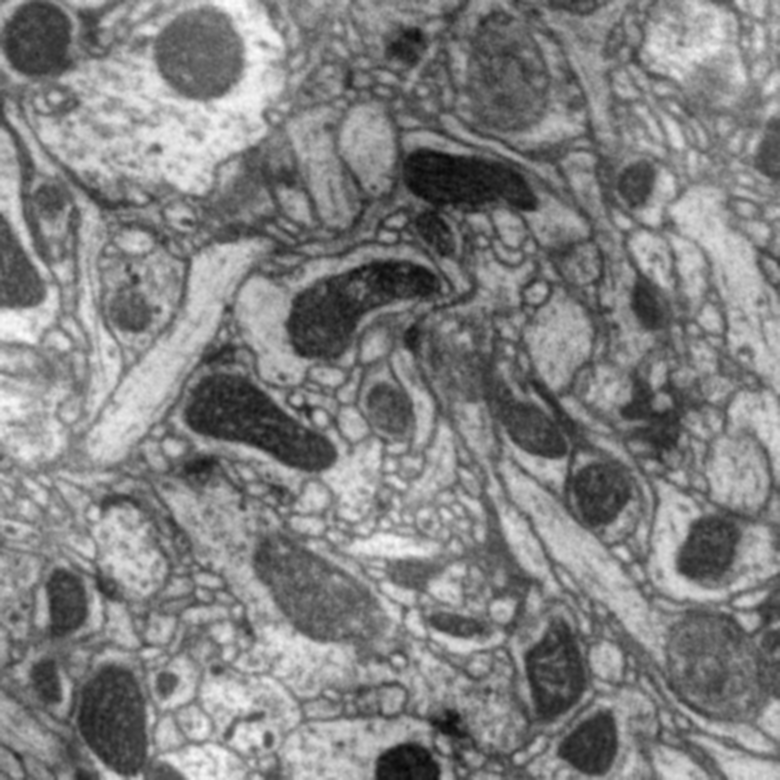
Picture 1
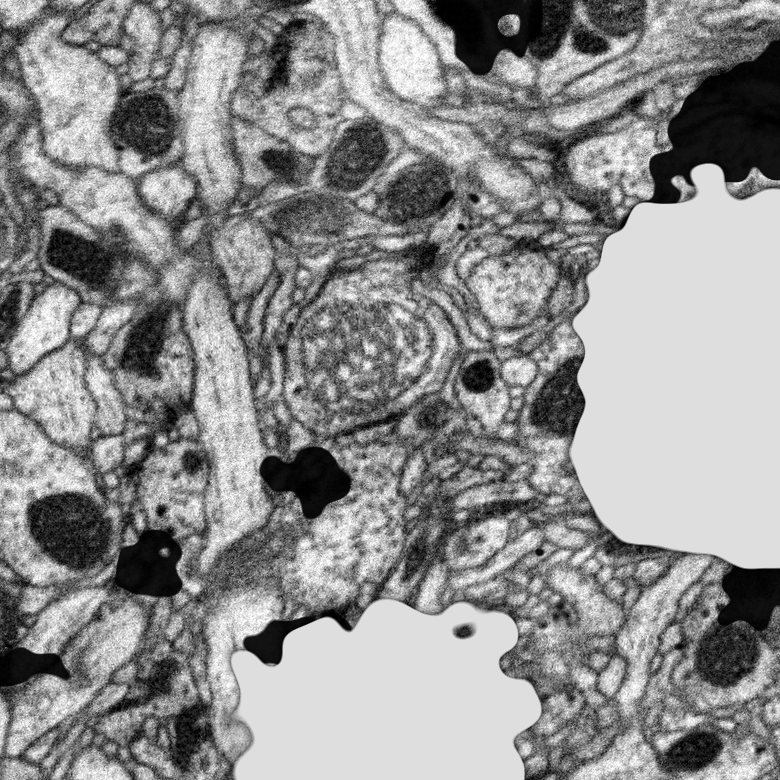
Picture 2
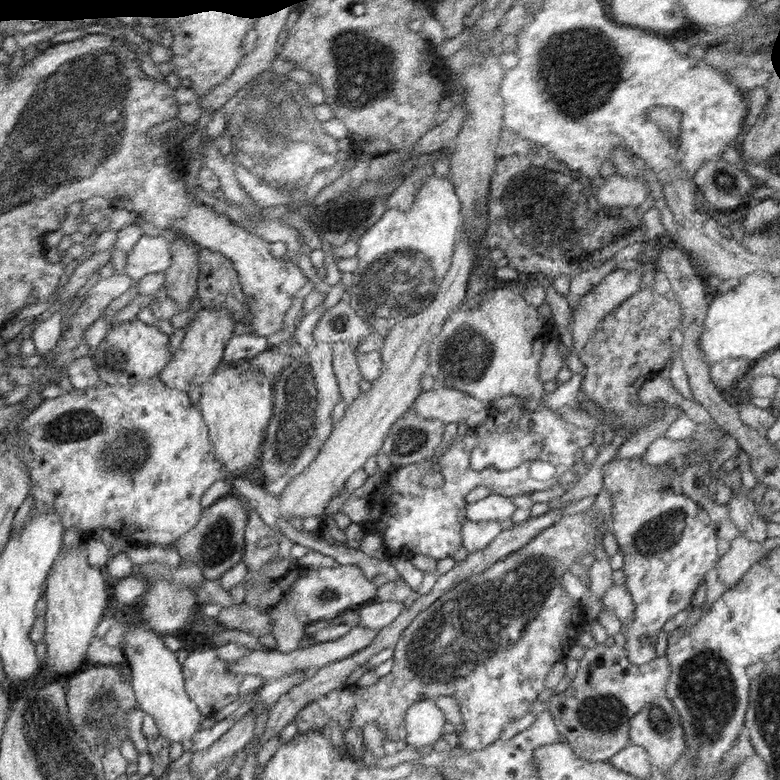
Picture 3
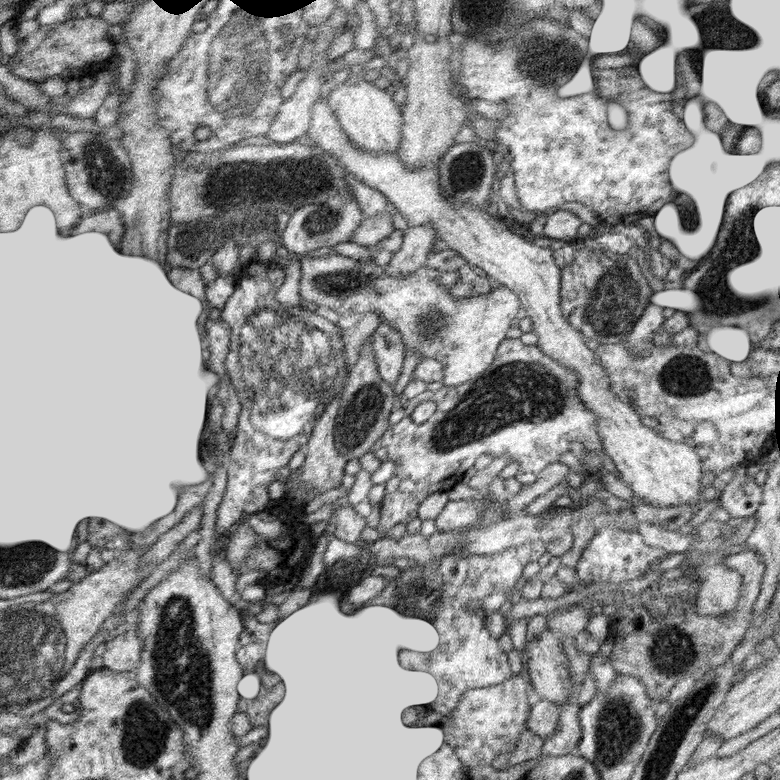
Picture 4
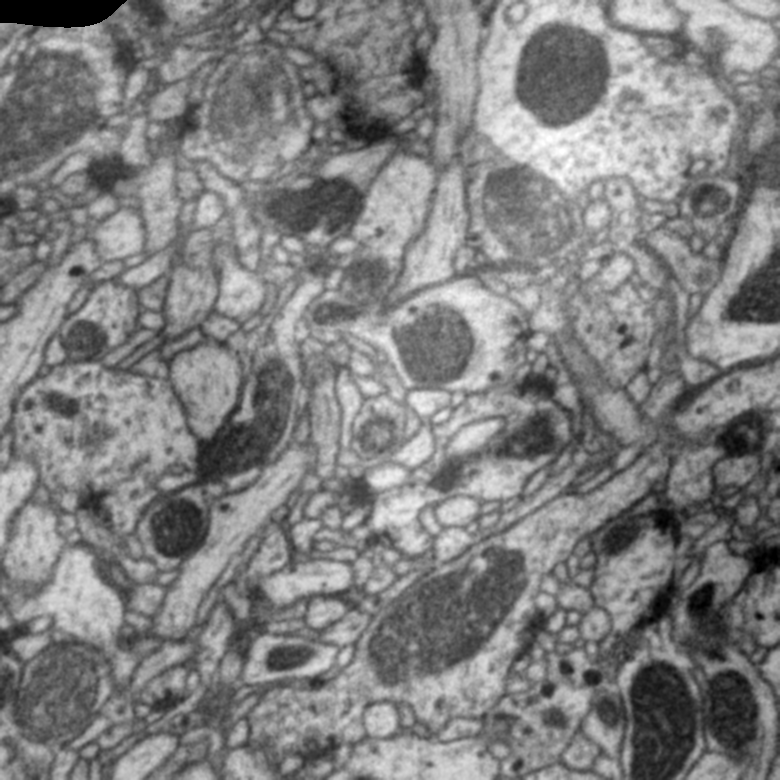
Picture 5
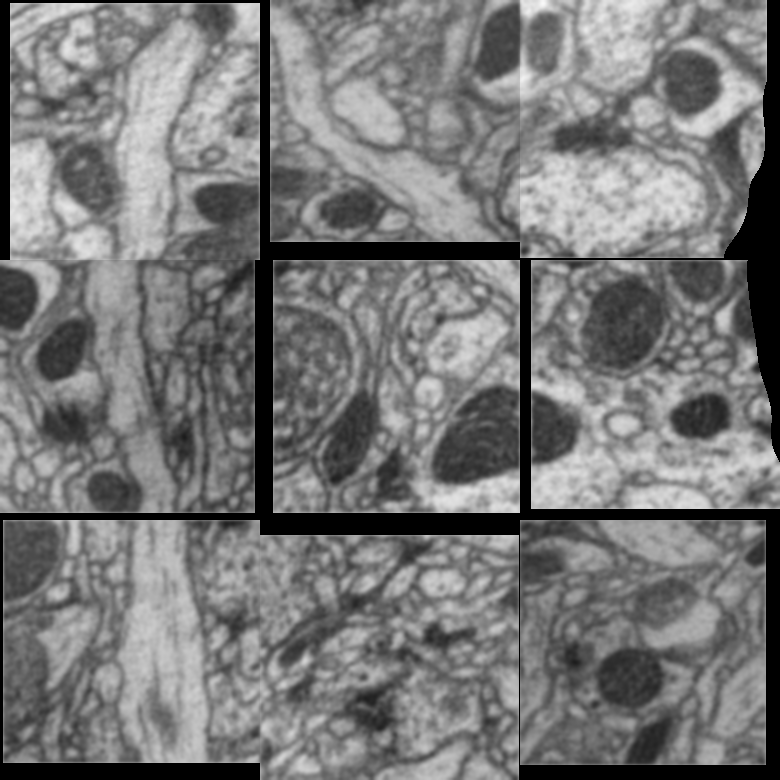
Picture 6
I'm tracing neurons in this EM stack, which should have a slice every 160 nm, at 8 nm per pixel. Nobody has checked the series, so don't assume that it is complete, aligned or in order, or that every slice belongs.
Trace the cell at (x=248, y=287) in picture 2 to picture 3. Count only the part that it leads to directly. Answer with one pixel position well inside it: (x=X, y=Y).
(x=238, y=407)

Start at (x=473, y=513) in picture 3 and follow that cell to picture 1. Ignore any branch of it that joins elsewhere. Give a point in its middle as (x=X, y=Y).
(x=314, y=499)

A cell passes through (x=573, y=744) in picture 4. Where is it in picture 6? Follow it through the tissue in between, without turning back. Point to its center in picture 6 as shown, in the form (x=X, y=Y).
(x=535, y=685)

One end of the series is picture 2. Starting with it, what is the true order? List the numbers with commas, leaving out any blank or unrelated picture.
2, 6, 4, 1, 5, 3

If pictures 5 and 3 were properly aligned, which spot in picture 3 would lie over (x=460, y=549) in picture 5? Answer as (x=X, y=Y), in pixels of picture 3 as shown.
(x=498, y=551)

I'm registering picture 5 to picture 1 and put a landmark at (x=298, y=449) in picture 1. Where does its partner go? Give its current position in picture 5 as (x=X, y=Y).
(x=470, y=473)

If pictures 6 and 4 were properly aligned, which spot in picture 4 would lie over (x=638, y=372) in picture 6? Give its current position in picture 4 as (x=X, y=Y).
(x=630, y=339)

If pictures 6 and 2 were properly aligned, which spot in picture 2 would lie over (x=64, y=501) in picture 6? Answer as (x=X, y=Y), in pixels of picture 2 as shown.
(x=148, y=475)

